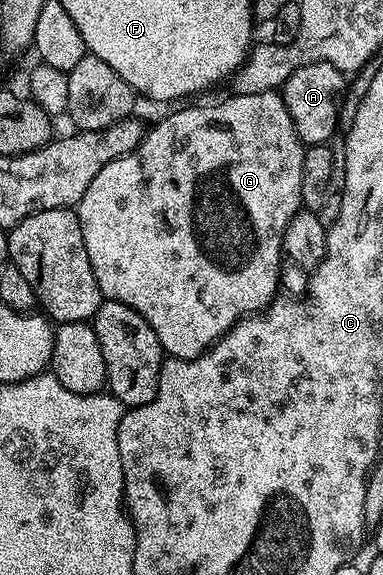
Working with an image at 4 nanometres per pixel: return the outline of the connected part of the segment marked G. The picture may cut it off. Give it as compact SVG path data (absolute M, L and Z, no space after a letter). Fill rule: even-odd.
M267 90L261 94L237 94L220 102L217 106L188 106L185 110L176 110L169 118L161 120L157 126L149 125L144 138L130 154L110 160L90 180L80 205L75 207L82 228L82 240L86 244L86 256L90 256L90 268L94 268L94 280L98 280L101 295L109 302L121 302L134 312L138 312L154 328L160 346L170 358L197 358L213 346L242 318L257 313L272 303L277 297L276 285L282 278L281 254L283 238L291 220L302 209L302 164L305 145L301 142L290 120L283 97L279 93Z

